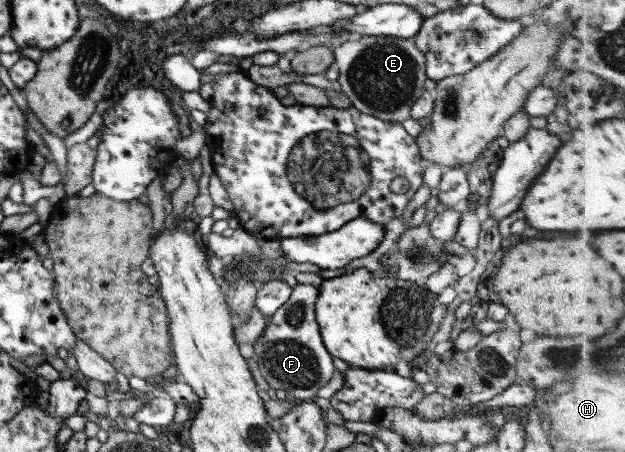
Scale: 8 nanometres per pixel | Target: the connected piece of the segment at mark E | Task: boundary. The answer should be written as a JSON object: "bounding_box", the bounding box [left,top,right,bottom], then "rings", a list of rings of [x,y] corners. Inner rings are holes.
{"bounding_box":[333,35,426,123],"rings":[[[364,35],[334,48],[333,62],[338,66],[340,92],[350,100],[350,106],[380,120],[400,123],[410,118],[412,103],[425,90],[426,60],[411,39]]]}

